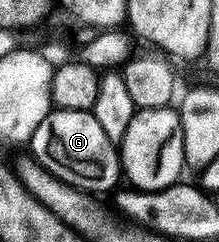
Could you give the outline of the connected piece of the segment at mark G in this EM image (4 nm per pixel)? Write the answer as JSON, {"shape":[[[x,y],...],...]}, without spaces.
{"shape":[[[54,108],[30,135],[28,148],[34,151],[31,152],[33,159],[46,171],[82,192],[99,194],[98,192],[106,192],[109,188],[119,187],[119,149],[115,141],[110,140],[108,134],[104,134],[104,129],[100,127],[100,122],[96,122],[93,111]]]}

